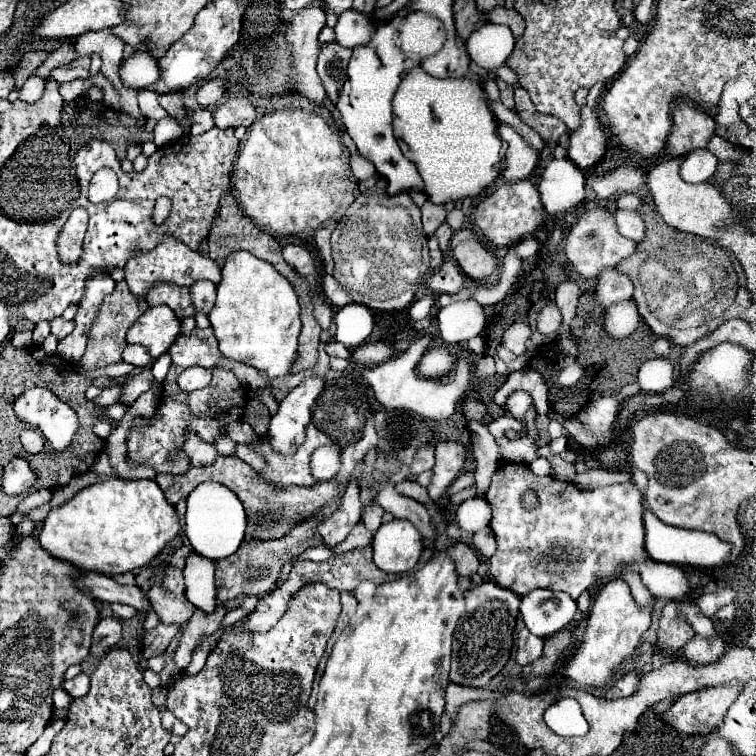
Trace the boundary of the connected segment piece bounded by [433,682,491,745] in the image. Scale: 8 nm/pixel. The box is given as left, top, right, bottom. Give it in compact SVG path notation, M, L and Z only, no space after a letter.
M449 682L447 692L445 692L445 702L447 702L445 712L441 716L440 727L433 738L433 745L437 745L447 735L451 728L451 720L461 704L471 702L471 700L485 700L485 698L491 698L491 694L485 688L471 688L471 686L461 686L461 684Z

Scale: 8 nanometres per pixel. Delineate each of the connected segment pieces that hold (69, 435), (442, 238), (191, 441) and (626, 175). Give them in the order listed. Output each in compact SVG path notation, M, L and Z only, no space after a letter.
M29 388L13 404L13 412L21 422L38 427L53 452L63 452L79 430L77 412L61 402L49 388Z
M443 222L437 230L435 230L435 238L439 238L439 246L443 250L443 254L447 254L449 250L449 242L451 242L451 236L453 236L453 230L447 222Z
M185 434L183 452L191 458L193 466L211 464L211 462L217 458L215 448L213 448L211 444L207 444L207 442L201 442L201 440L197 438L197 434Z
M619 166L607 176L589 174L585 182L595 190L599 200L609 200L611 196L619 196L623 192L635 192L643 184L643 172L635 166Z

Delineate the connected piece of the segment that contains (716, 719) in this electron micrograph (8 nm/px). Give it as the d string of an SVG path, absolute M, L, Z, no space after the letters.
M729 682L729 686L711 686L683 694L663 714L663 720L687 736L711 734L721 726L729 706L737 700L741 690L741 682Z

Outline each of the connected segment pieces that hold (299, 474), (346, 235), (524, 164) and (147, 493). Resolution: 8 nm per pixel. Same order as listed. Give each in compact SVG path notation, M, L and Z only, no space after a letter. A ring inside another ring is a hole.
M313 424L305 430L305 442L295 450L293 454L277 454L273 446L269 446L269 436L255 436L247 444L253 452L261 454L265 458L265 468L259 472L259 476L267 482L273 482L277 488L287 486L315 486L319 480L311 474L311 456L321 446L337 446L337 442L329 442L321 430L317 430Z
M377 188L373 194L377 204L375 218L363 218L363 200L359 204L355 200L331 234L335 262L333 278L351 294L355 304L381 312L405 310L415 302L415 292L429 272L429 248L427 234L421 230L421 212L407 192L389 196L385 190ZM393 206L405 206L411 218L393 218L391 214L385 214L385 208Z
M499 124L499 136L509 144L501 176L507 182L519 182L531 176L533 168L537 166L537 150L529 142L525 142L525 138L509 124Z
M111 476L103 482L87 486L85 490L79 490L79 494L73 496L69 502L65 502L59 508L53 508L41 526L39 542L57 560L65 560L87 572L115 576L131 572L151 562L165 548L165 544L177 534L181 534L179 518L175 514L175 508L165 500L157 482Z

